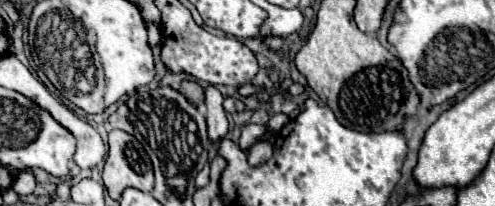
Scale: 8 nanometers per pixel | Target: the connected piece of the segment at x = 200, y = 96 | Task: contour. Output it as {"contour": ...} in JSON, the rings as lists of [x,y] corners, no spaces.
{"contour":[[[182,80],[180,92],[182,92],[190,102],[194,102],[194,104],[198,104],[198,102],[204,100],[204,90],[202,90],[202,86],[200,86],[198,82],[194,82],[194,80]]]}

